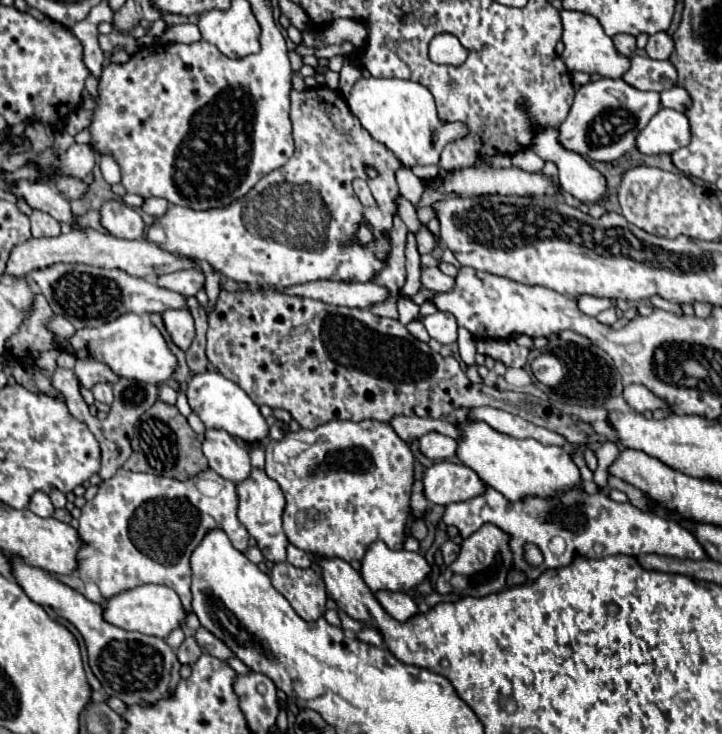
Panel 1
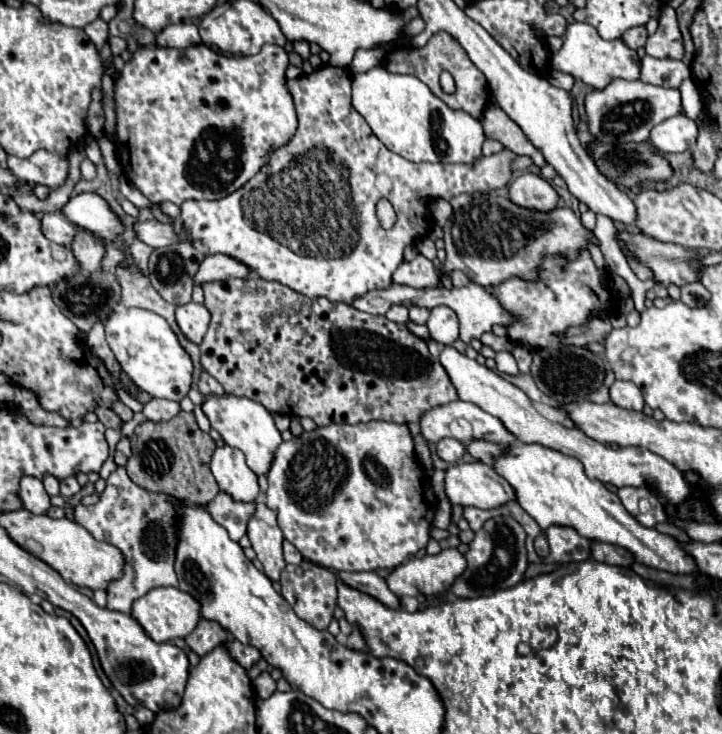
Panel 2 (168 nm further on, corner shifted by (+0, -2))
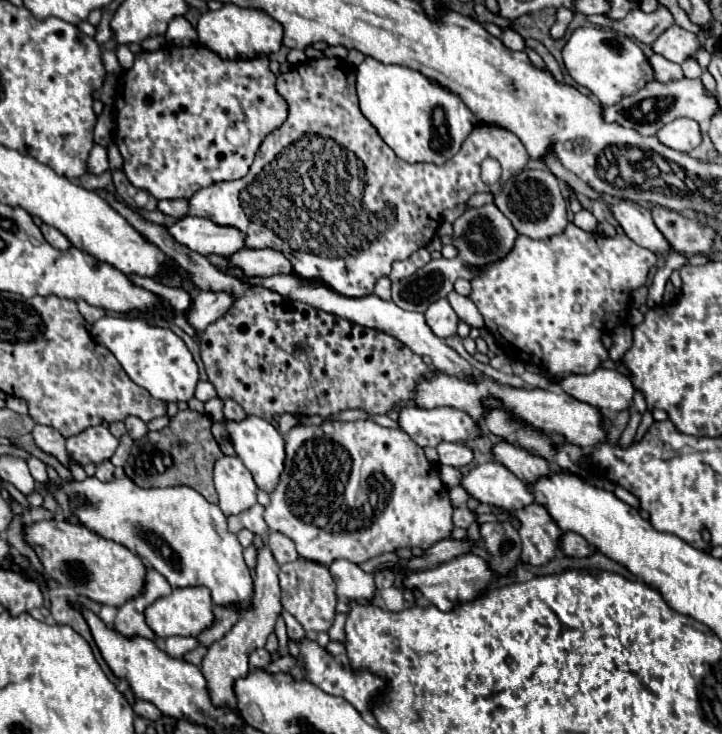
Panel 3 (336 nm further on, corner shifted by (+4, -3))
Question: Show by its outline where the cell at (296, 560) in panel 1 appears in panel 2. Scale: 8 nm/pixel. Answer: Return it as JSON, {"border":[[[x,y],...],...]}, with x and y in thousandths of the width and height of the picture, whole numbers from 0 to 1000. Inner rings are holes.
{"border":[[[393,736],[393,763],[399,768],[416,768],[418,766],[418,755],[399,736]]]}

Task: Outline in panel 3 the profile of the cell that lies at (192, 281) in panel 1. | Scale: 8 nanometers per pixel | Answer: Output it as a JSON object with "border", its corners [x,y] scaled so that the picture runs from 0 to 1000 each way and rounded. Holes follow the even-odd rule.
{"border":[[[332,339],[313,350],[319,361],[330,361],[341,377],[380,377],[391,372],[404,372],[402,356],[380,339]]]}

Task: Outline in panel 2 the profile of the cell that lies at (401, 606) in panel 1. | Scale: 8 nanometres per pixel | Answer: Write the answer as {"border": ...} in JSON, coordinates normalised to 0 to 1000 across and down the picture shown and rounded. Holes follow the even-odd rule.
{"border":[[[471,779],[471,790],[476,796],[482,796],[485,801],[499,804],[499,807],[526,817],[537,828],[551,828],[554,826],[551,812],[540,807],[540,801],[535,798],[535,790],[526,787],[521,779]]]}

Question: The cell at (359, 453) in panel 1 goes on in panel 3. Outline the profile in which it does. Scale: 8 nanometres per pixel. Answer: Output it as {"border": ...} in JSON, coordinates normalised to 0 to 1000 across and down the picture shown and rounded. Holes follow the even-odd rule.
{"border":[[[499,571],[499,574],[449,574],[446,579],[410,579],[404,582],[404,587],[399,590],[399,601],[396,601],[396,628],[393,628],[393,642],[388,647],[388,655],[382,661],[382,666],[374,672],[374,688],[366,696],[366,707],[374,718],[374,723],[385,723],[396,732],[402,732],[410,743],[410,751],[416,753],[416,759],[427,762],[427,764],[438,764],[443,770],[457,770],[465,762],[482,762],[488,767],[507,767],[529,753],[546,753],[551,748],[596,748],[601,745],[607,737],[618,734],[623,729],[623,723],[629,721],[626,715],[626,688],[620,683],[620,666],[612,661],[609,647],[607,647],[607,636],[593,631],[593,625],[587,623],[584,609],[579,609],[571,595],[554,584],[537,584],[529,582],[512,571]],[[504,655],[507,655],[507,704],[504,704]]]}

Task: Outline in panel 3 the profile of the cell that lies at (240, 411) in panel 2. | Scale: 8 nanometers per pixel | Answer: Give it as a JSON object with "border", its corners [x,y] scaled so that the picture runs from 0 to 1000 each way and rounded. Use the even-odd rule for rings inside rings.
{"border":[[[341,565],[335,574],[313,571],[310,582],[316,587],[316,595],[319,595],[321,606],[324,606],[327,620],[338,628],[338,634],[349,644],[352,658],[363,669],[374,672],[385,661],[388,639],[393,639],[393,598],[385,590],[385,584],[377,576],[371,576],[368,571],[355,568],[355,565]]]}

